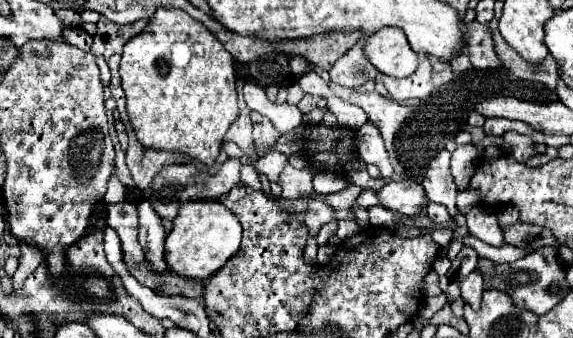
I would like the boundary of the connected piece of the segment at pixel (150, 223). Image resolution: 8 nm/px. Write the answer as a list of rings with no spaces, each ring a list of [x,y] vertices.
[[[148,199],[138,203],[138,219],[140,219],[140,237],[138,239],[146,253],[146,259],[154,265],[154,271],[166,271],[168,269],[168,265],[164,261],[166,231]]]

